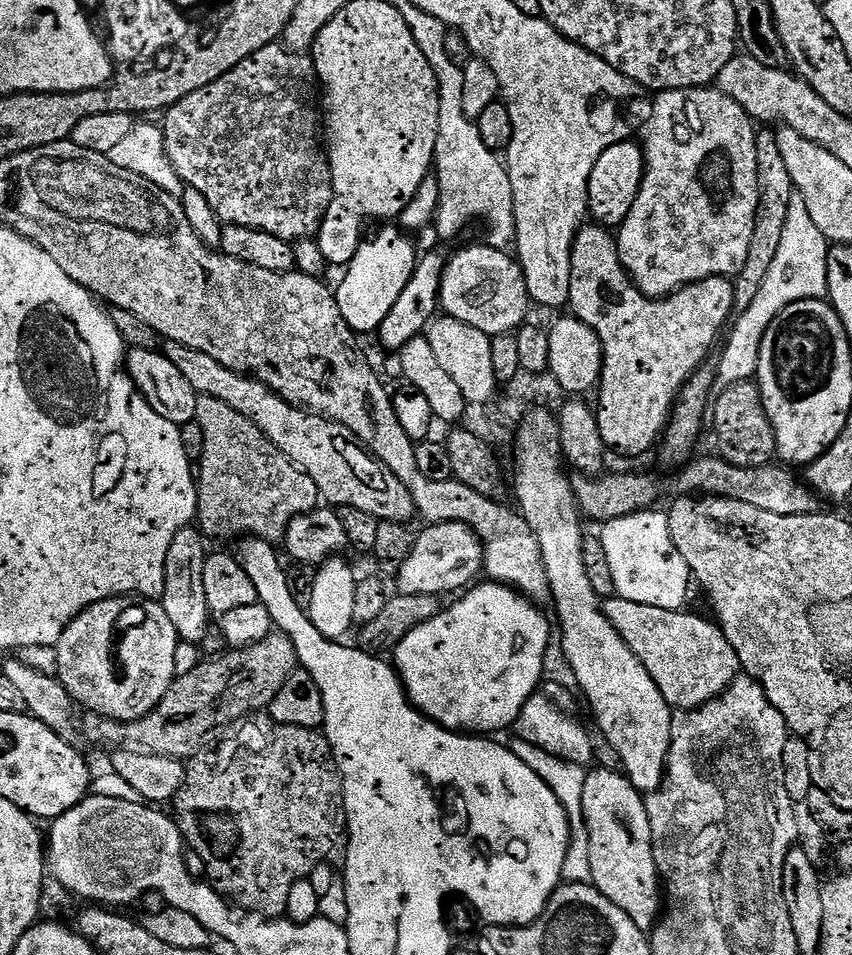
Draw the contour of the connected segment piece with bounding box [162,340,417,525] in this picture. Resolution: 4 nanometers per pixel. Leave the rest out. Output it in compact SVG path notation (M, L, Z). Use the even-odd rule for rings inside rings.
M169 340L163 345L162 351L170 358L170 362L174 362L174 366L178 366L178 370L182 370L186 382L194 386L196 393L200 396L219 398L234 410L238 410L238 414L246 414L246 418L250 418L250 422L254 422L254 426L258 426L258 430L262 430L274 442L274 446L278 446L278 450L286 454L286 458L290 458L303 472L310 474L310 478L314 478L321 497L329 505L354 506L358 510L366 510L366 514L370 514L376 520L389 520L405 525L409 523L411 516L417 515L410 490L406 490L406 486L402 486L402 482L398 482L398 478L372 455L368 445L357 438L354 430L342 426L336 420L317 416L307 408L286 402L286 398L282 398L261 380L246 376L243 372L230 370L222 366L222 362L214 362L214 358L210 358L210 354L202 354L202 350L190 350L190 346L182 346L178 342Z

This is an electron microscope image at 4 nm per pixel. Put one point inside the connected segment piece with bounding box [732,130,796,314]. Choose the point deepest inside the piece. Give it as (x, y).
(776, 189)

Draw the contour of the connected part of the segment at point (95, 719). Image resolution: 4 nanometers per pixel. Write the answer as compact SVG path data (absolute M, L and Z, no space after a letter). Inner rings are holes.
M273 630L262 642L234 648L223 656L205 659L190 674L177 678L166 690L162 702L149 716L121 724L119 720L105 720L97 712L88 712L82 720L82 736L92 744L127 745L133 750L154 755L171 756L187 761L196 755L203 736L212 731L243 720L246 716L267 709L276 699L278 690L298 667L294 642L279 630Z

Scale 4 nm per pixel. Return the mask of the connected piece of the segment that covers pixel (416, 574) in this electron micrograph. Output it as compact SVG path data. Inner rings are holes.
M445 520L443 522L432 522L427 525L424 533L415 537L415 544L410 550L400 570L394 576L399 595L430 594L431 596L443 597L444 592L456 592L467 589L473 583L472 576L481 575L484 567L484 546L480 542L474 529L467 524L460 524L456 520Z

